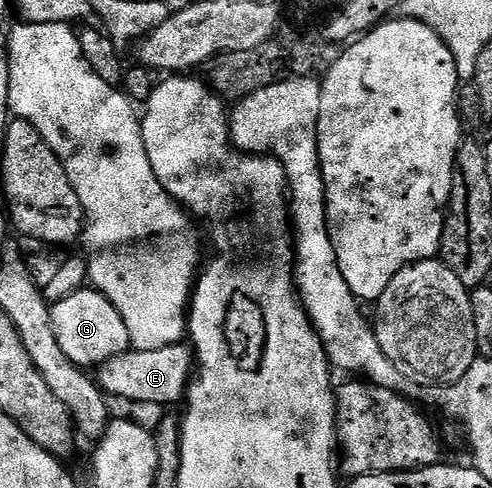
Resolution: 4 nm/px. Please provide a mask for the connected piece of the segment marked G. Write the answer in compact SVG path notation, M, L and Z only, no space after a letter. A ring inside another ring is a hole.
M95 289L75 291L64 299L55 300L51 304L51 308L54 337L58 339L58 346L62 349L62 353L66 353L66 357L70 359L75 367L99 369L106 361L110 361L121 355L123 351L129 350L130 344L126 333L126 321L122 321L118 309L114 309L114 305L110 305L110 301L101 291Z

